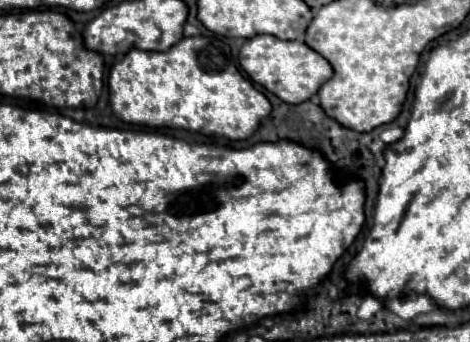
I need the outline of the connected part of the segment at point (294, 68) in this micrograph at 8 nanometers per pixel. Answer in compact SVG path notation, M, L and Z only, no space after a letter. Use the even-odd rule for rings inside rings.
M256 35L252 39L246 39L240 49L240 65L252 81L260 83L286 103L308 101L318 93L322 83L326 83L334 75L332 65L320 53L312 51L304 41L282 41L274 35Z

